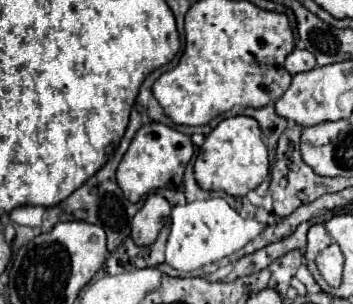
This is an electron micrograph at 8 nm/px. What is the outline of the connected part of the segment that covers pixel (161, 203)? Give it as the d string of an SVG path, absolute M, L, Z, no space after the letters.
M150 194L144 206L132 218L132 240L138 246L150 246L158 238L170 210L172 206L164 196Z

